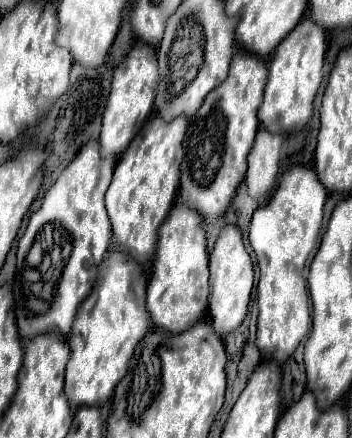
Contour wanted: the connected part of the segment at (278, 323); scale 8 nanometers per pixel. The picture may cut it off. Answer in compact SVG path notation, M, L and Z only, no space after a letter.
M295 166L281 176L279 188L265 206L255 210L249 226L249 242L255 250L261 272L257 288L259 320L255 344L263 358L271 358L279 364L293 356L301 340L311 330L309 296L303 270L311 250L317 244L325 198L327 192L315 170L309 166Z

